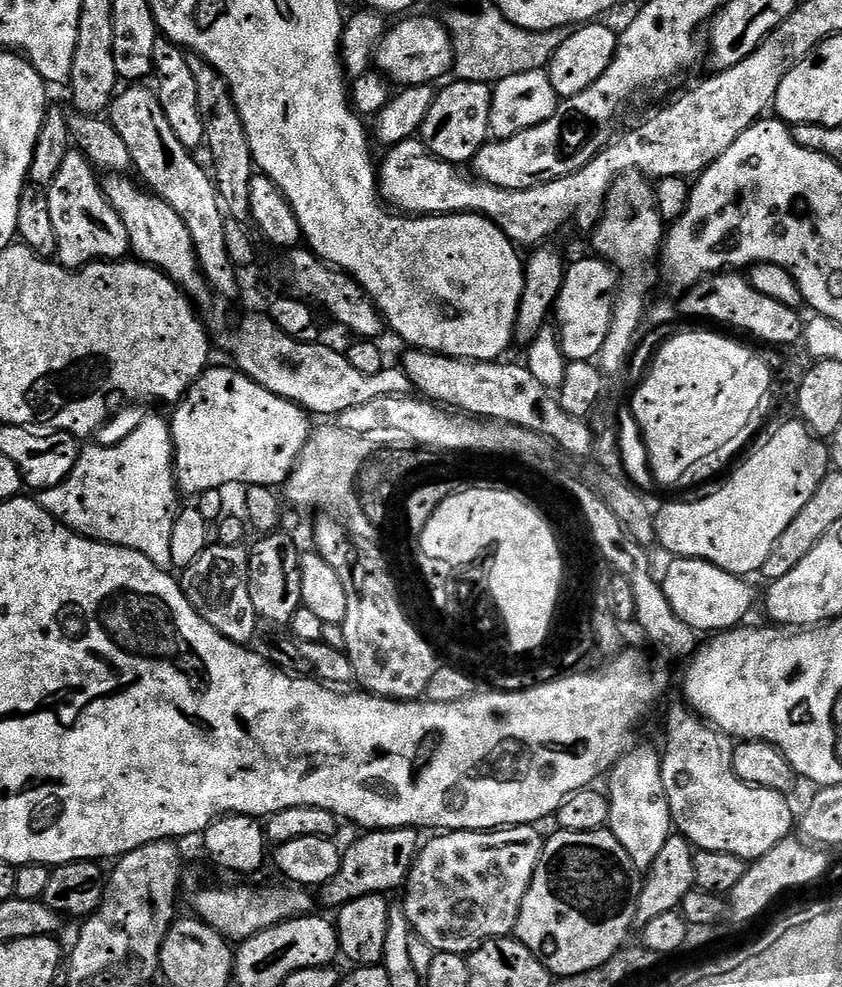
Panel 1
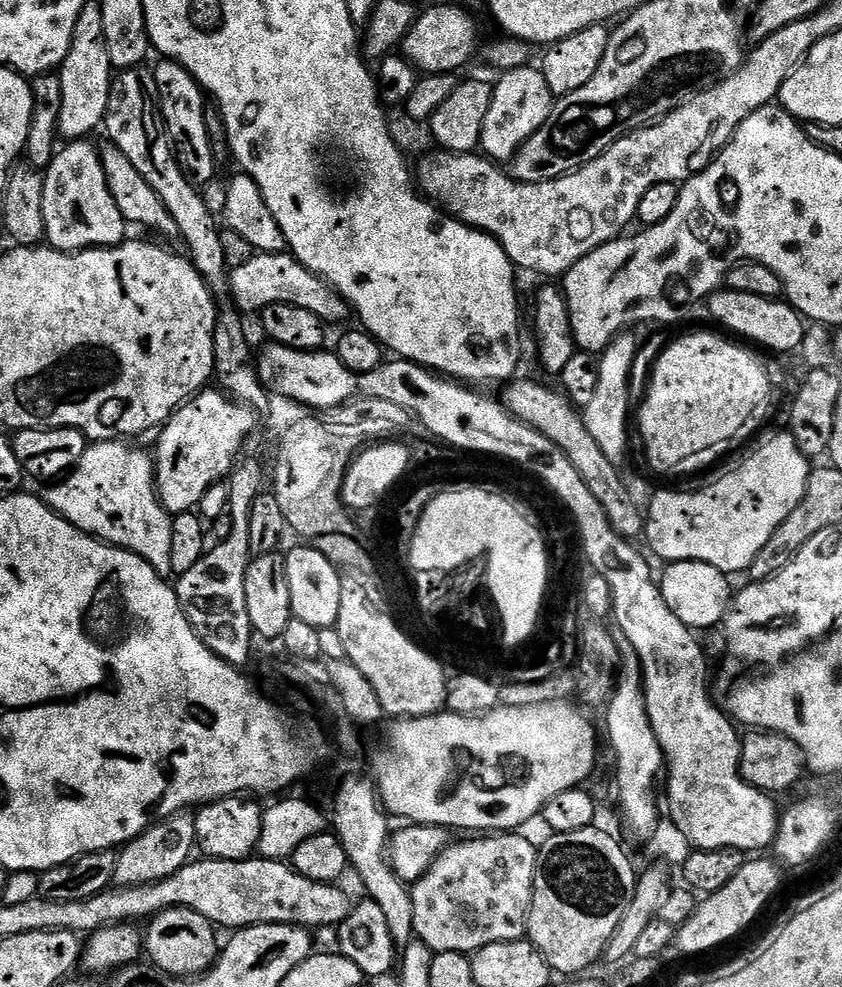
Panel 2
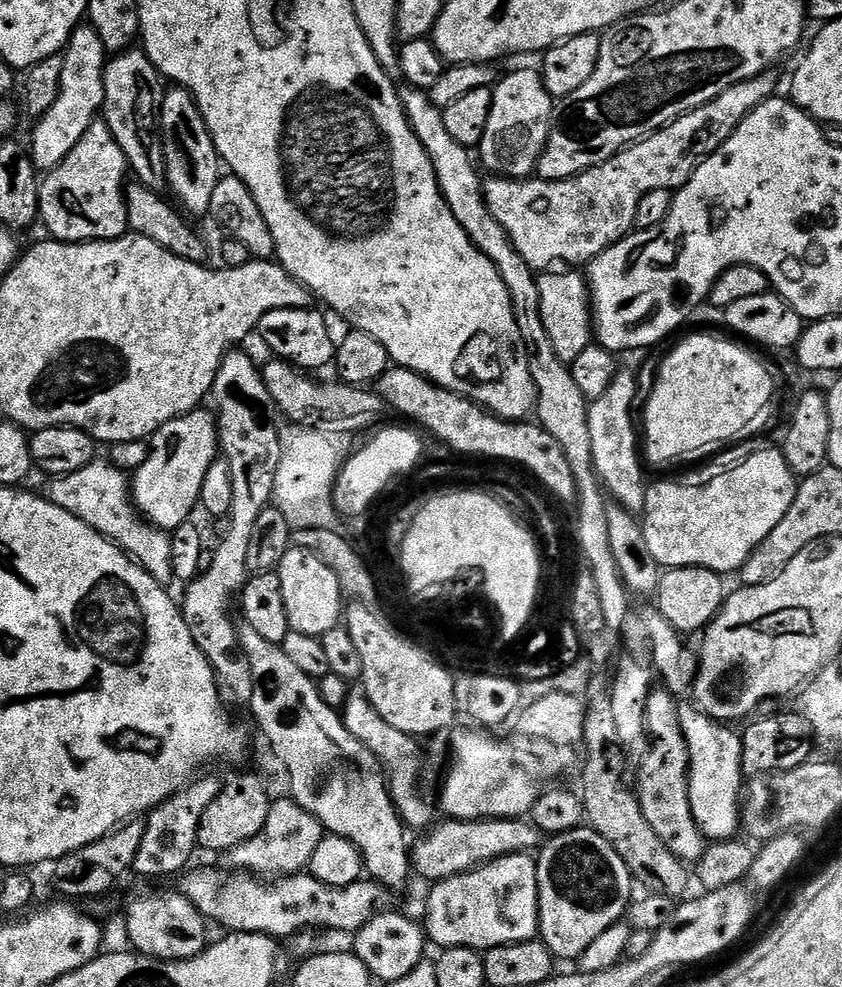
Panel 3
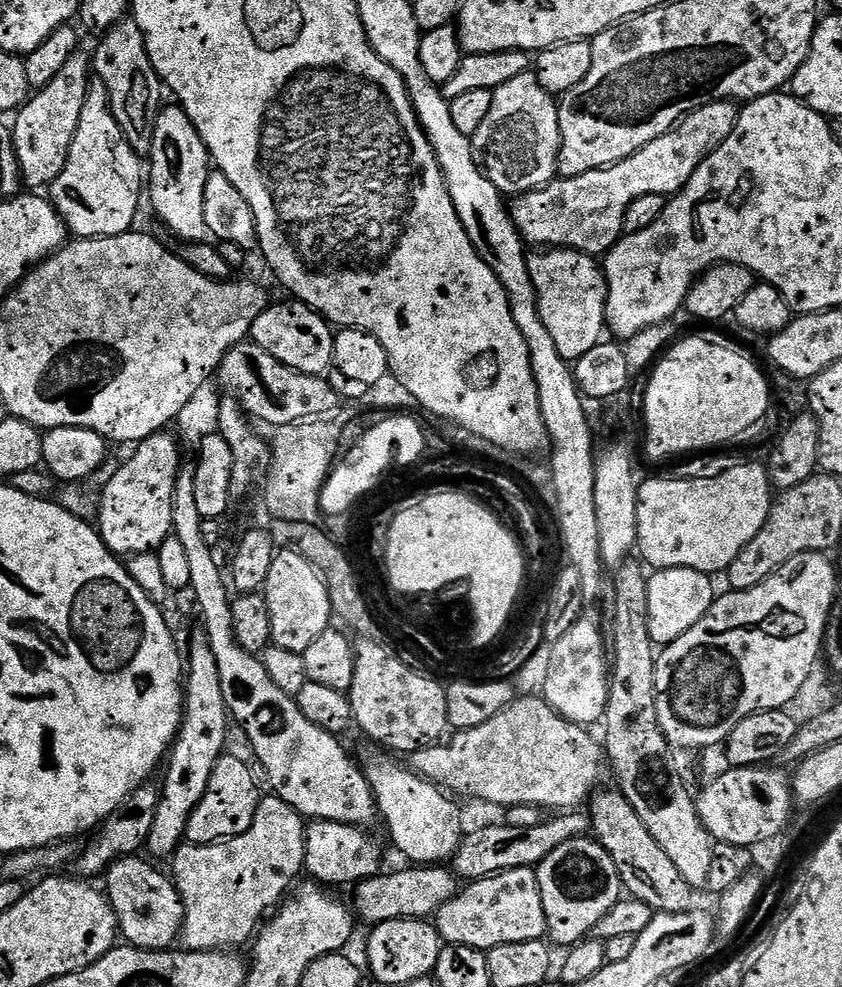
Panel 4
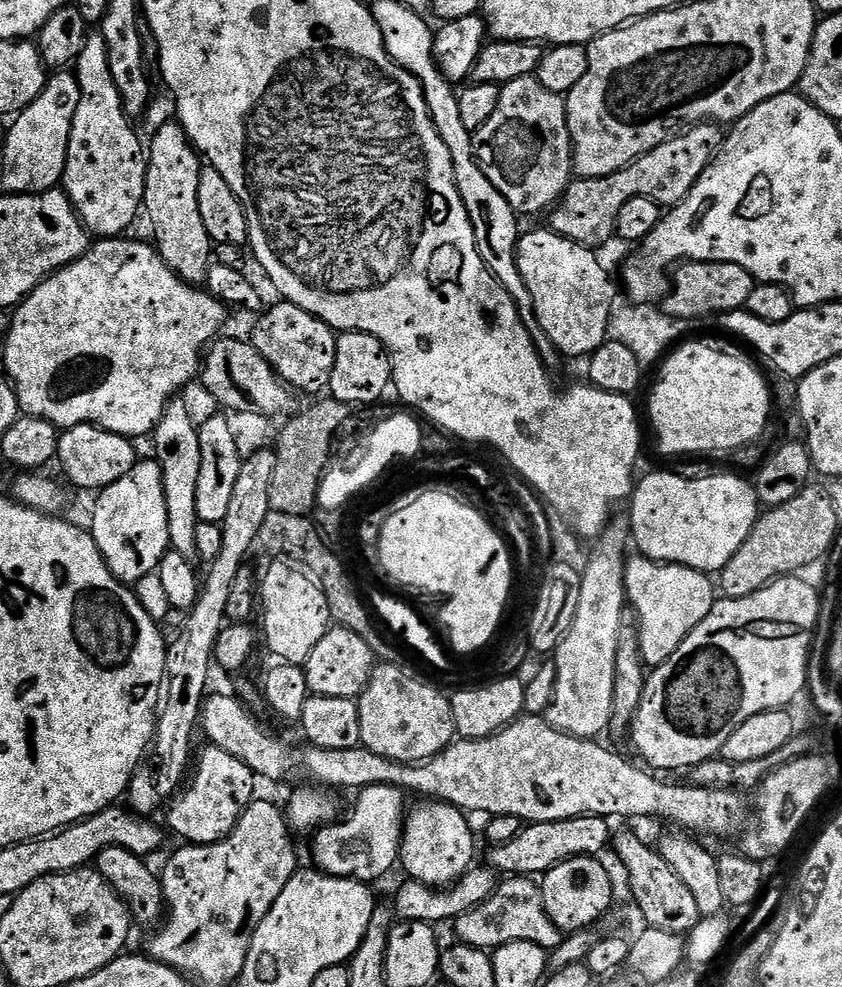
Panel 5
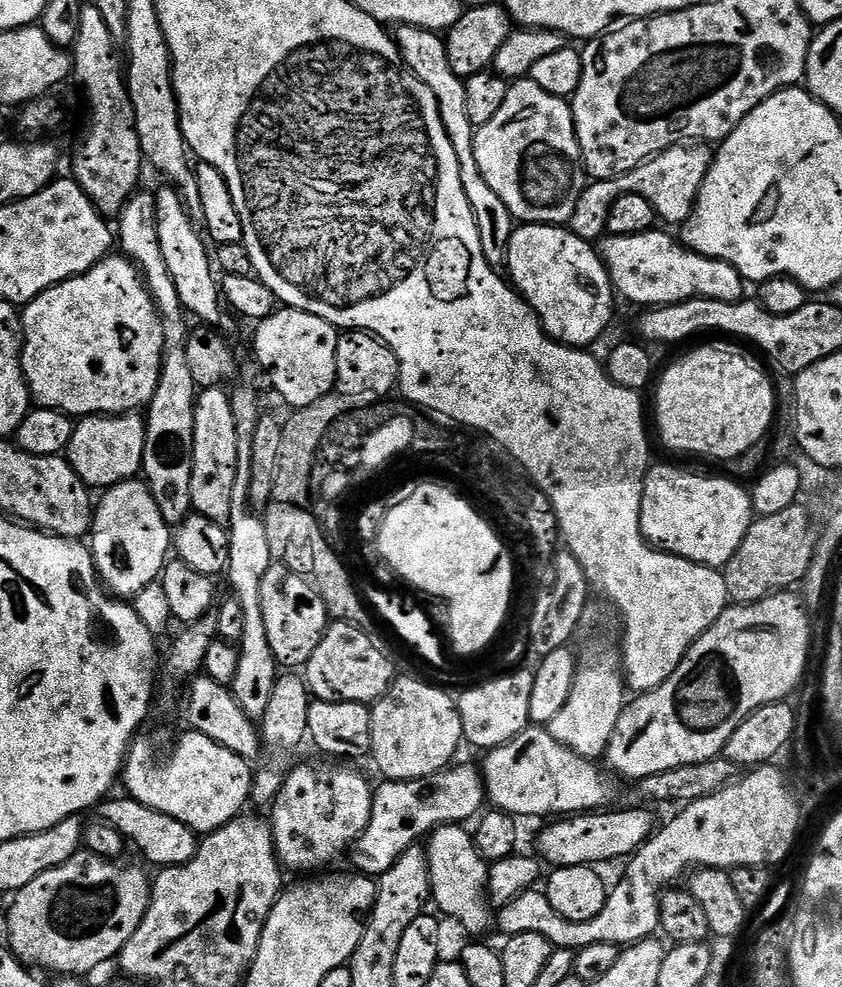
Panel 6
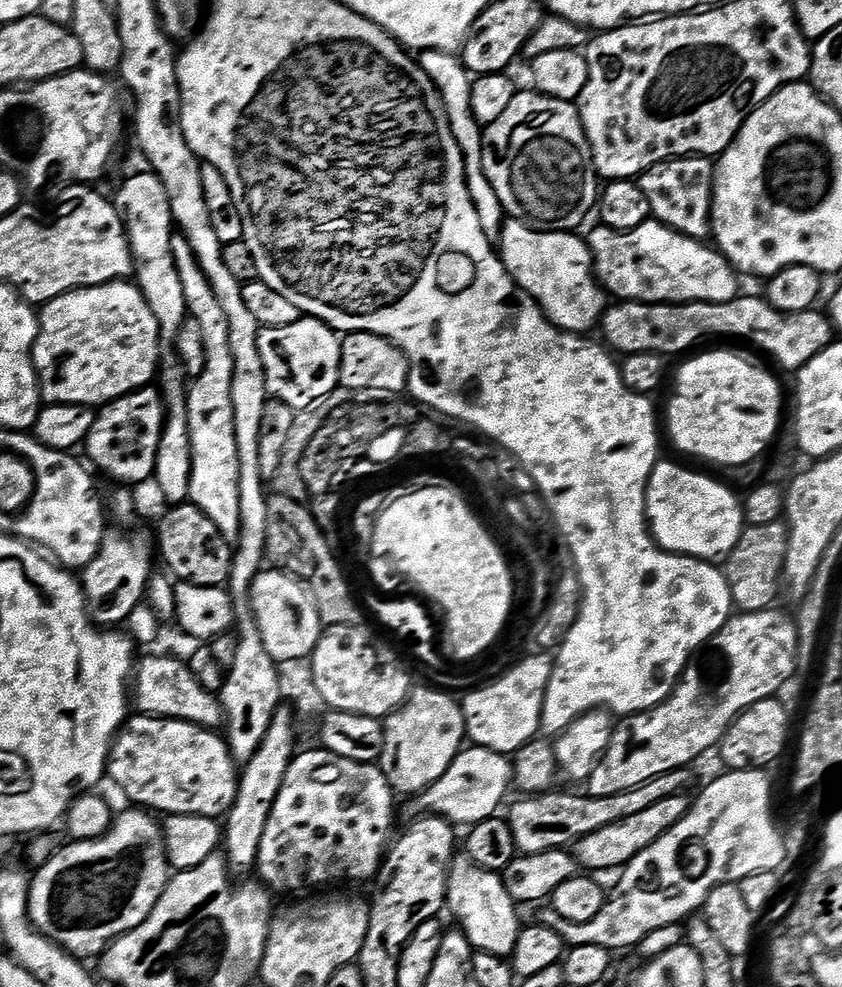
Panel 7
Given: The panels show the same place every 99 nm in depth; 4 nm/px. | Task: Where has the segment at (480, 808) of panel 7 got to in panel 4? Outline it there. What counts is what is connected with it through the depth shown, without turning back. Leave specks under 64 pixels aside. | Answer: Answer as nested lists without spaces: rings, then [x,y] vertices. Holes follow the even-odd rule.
[[[318,820],[306,828],[306,854],[304,867],[307,875],[321,885],[349,884],[355,886],[361,880],[377,875],[380,868],[380,844],[367,836],[363,827],[355,824],[339,824],[333,820]]]

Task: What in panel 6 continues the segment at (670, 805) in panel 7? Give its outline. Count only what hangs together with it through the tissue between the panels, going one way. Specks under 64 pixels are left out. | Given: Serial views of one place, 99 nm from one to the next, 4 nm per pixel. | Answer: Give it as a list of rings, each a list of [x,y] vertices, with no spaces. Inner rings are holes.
[[[624,808],[621,812],[597,810],[587,814],[569,815],[567,818],[556,818],[549,828],[540,832],[536,840],[535,851],[545,865],[553,869],[566,866],[601,866],[607,860],[620,860],[631,857],[647,842],[654,831],[652,816],[644,808]]]

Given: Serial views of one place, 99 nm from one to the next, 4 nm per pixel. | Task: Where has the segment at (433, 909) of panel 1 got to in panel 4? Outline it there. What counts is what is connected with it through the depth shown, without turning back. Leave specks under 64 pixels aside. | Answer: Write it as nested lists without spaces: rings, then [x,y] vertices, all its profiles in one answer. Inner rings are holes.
[[[519,868],[506,870],[493,876],[486,876],[481,880],[465,883],[457,891],[450,902],[440,907],[434,917],[436,929],[440,931],[440,938],[444,944],[457,944],[487,950],[494,946],[502,946],[510,942],[526,942],[527,940],[544,940],[548,931],[546,914],[542,910],[542,890],[538,886],[536,868]]]

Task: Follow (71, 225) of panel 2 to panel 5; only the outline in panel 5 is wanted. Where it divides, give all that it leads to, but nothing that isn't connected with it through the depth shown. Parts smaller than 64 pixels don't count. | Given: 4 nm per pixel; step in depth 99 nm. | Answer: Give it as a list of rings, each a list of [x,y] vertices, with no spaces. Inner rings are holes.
[[[98,34],[89,35],[86,46],[82,46],[82,54],[78,54],[74,65],[74,75],[80,87],[80,97],[78,98],[78,110],[74,113],[74,126],[70,130],[70,146],[68,147],[68,157],[64,167],[64,178],[62,181],[62,191],[68,195],[68,200],[76,207],[76,212],[80,215],[80,220],[84,223],[89,233],[96,238],[120,238],[124,232],[136,220],[136,215],[141,215],[144,203],[144,183],[148,177],[148,161],[146,159],[145,145],[140,145],[140,136],[132,129],[133,121],[126,114],[122,106],[122,94],[118,92],[118,86],[114,84],[114,74],[110,72],[110,58],[106,58],[106,42]]]

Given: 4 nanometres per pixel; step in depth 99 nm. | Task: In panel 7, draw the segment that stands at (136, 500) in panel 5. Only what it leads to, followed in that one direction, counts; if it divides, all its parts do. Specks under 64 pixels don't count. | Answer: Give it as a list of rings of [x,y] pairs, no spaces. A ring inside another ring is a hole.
[[[116,532],[113,534],[105,535],[104,540],[100,543],[100,553],[93,558],[92,561],[84,569],[82,569],[82,587],[84,590],[84,599],[90,609],[90,615],[95,621],[97,625],[100,626],[120,626],[125,623],[128,619],[128,615],[130,614],[130,610],[134,610],[142,601],[145,599],[146,593],[148,591],[148,581],[150,577],[153,575],[154,569],[152,569],[152,556],[154,560],[154,552],[147,548],[146,545],[143,544],[140,540],[131,540],[128,536],[123,536],[122,533]]]

